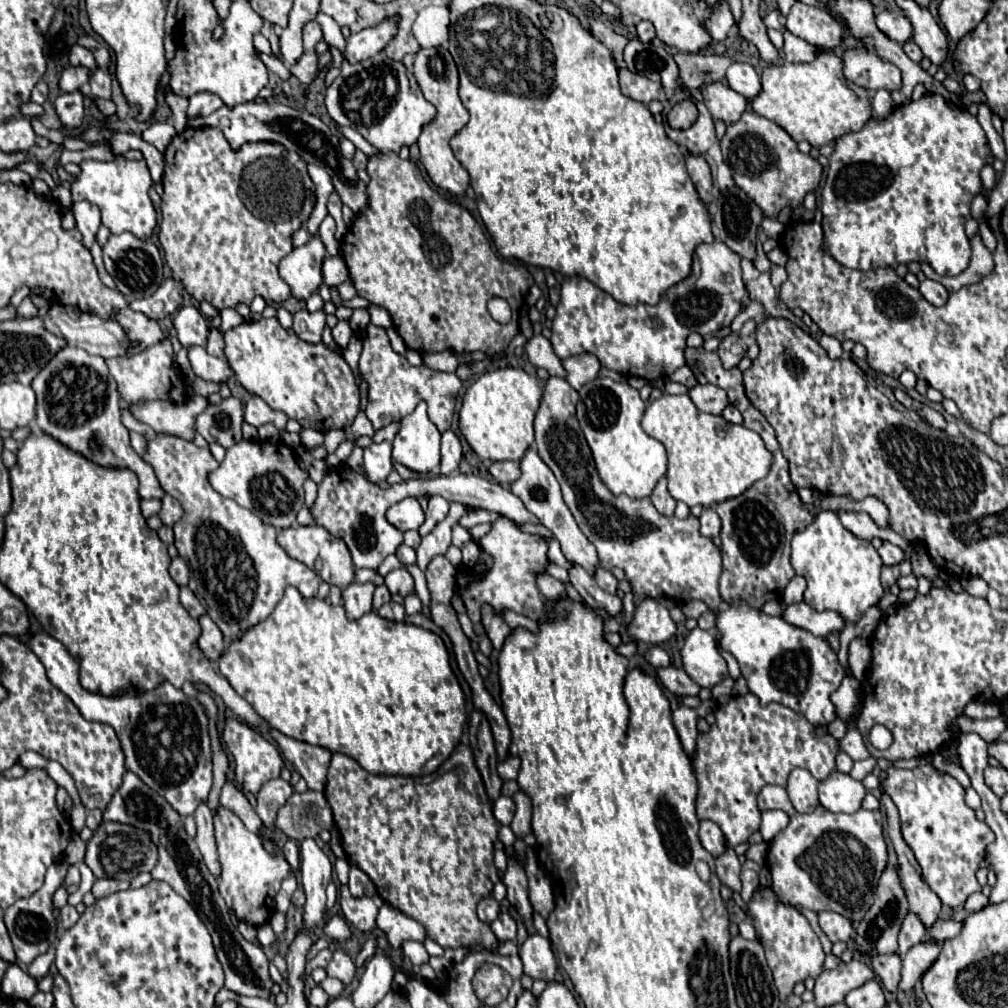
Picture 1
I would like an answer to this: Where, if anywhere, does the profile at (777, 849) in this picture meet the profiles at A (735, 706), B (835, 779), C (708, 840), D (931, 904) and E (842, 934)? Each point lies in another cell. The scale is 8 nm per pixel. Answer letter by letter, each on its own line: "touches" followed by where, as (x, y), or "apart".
A: touches (761, 789)
B: touches (838, 812)
C: apart
D: touches (883, 818)
E: touches (839, 914)

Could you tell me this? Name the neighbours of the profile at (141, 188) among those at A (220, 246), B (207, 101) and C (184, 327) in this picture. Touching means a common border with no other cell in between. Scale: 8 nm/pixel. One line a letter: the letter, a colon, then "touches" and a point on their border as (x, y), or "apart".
A: touches (158, 217)
B: apart
C: apart

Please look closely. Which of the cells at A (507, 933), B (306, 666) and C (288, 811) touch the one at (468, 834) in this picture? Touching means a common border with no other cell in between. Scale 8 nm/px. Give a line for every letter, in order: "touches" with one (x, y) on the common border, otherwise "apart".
A: touches (494, 934)
B: touches (394, 774)
C: touches (330, 807)

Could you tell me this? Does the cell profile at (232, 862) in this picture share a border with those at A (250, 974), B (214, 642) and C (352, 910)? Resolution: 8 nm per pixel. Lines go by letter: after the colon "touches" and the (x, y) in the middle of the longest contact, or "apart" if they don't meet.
A: touches (221, 894)
B: apart
C: apart

